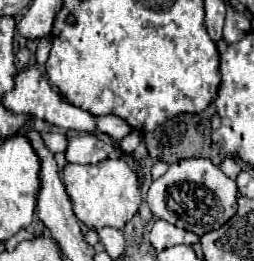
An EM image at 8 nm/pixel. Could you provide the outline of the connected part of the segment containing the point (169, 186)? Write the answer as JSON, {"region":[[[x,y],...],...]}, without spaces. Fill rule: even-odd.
{"region":[[[182,159],[172,163],[160,179],[152,181],[146,201],[158,219],[204,235],[222,227],[236,213],[236,195],[236,181],[226,177],[210,159]]]}

